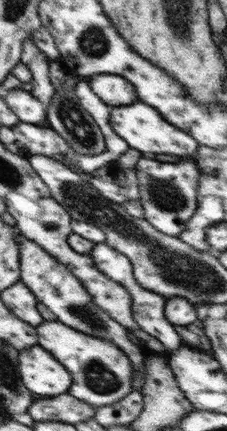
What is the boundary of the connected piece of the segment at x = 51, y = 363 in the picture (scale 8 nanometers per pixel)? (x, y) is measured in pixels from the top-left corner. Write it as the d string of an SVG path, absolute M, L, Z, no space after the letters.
M38 344L20 353L20 377L34 395L56 397L72 385L70 373Z

